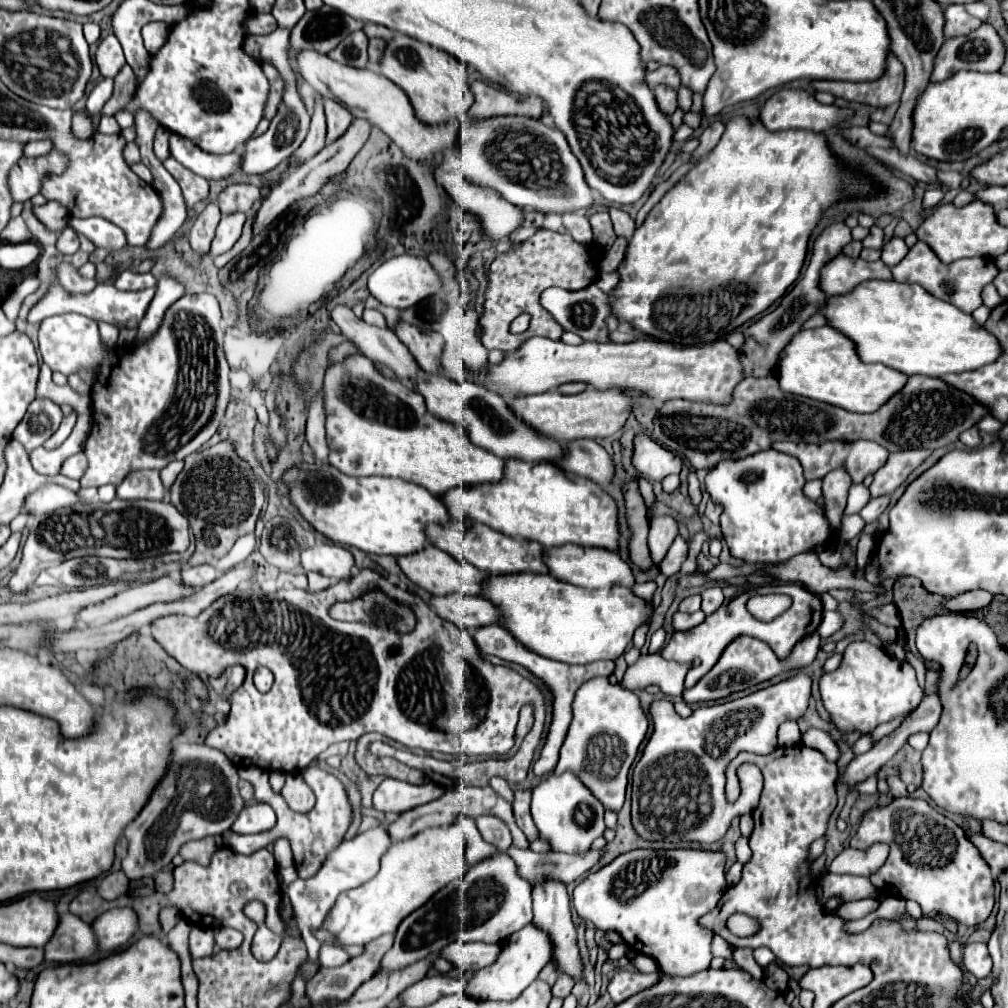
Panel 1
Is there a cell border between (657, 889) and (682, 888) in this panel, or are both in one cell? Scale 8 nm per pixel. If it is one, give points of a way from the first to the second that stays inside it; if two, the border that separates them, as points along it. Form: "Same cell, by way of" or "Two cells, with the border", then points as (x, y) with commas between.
Same cell, by way of (668, 897)

